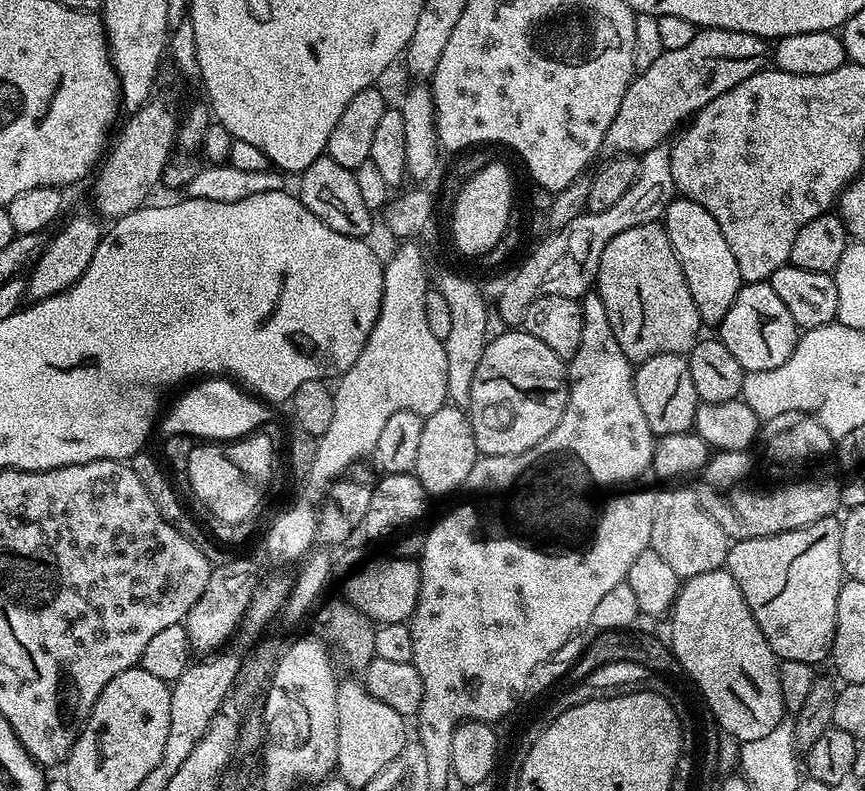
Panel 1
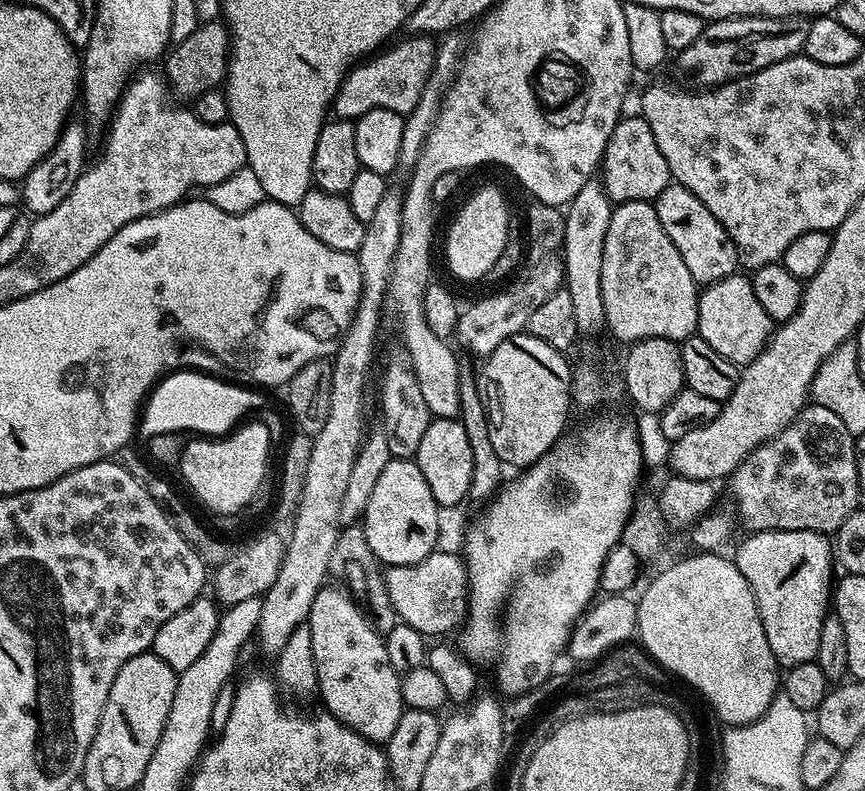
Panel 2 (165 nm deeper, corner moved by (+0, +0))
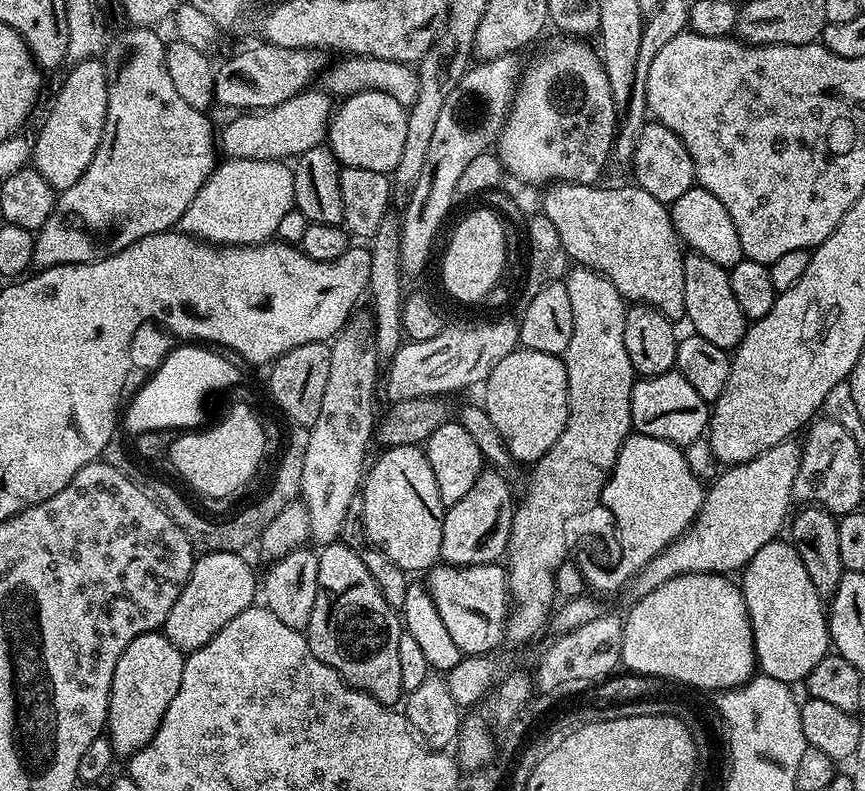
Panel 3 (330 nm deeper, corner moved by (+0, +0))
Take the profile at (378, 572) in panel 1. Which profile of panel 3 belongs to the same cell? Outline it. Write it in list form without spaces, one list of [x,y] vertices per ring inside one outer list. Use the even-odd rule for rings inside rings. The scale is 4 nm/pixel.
[[[503,563],[459,569],[436,566],[427,573],[426,587],[434,598],[434,606],[438,606],[438,615],[442,617],[450,638],[454,638],[461,654],[483,656],[495,653],[500,639],[505,639],[510,611],[508,574]]]

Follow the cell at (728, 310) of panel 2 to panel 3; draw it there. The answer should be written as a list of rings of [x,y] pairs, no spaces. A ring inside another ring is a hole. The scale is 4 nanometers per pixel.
[[[695,254],[685,255],[686,306],[684,315],[687,323],[692,323],[691,331],[695,335],[706,338],[706,342],[714,342],[714,346],[719,348],[735,350],[742,342],[750,322],[742,314],[742,306],[738,306],[738,298],[734,298],[734,290],[730,290],[728,274],[729,269],[718,266],[706,258]]]

